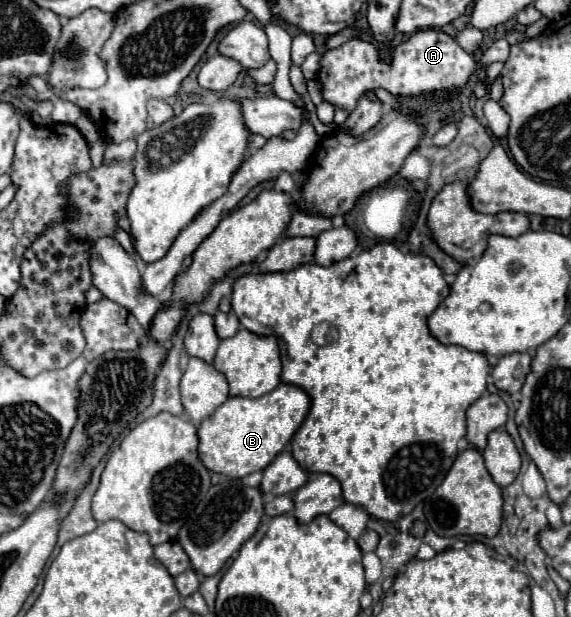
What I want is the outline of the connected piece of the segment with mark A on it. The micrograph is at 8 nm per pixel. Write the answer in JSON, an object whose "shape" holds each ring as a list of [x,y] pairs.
{"shape":[[[427,29],[417,31],[405,43],[401,43],[395,49],[393,61],[389,65],[379,59],[379,51],[373,43],[353,37],[341,47],[331,49],[323,55],[317,79],[323,85],[325,101],[333,103],[335,107],[353,111],[361,95],[379,87],[387,89],[393,95],[421,95],[433,91],[459,89],[467,83],[475,67],[477,67],[475,59],[463,47],[459,47],[453,37],[449,37],[443,31]]]}

